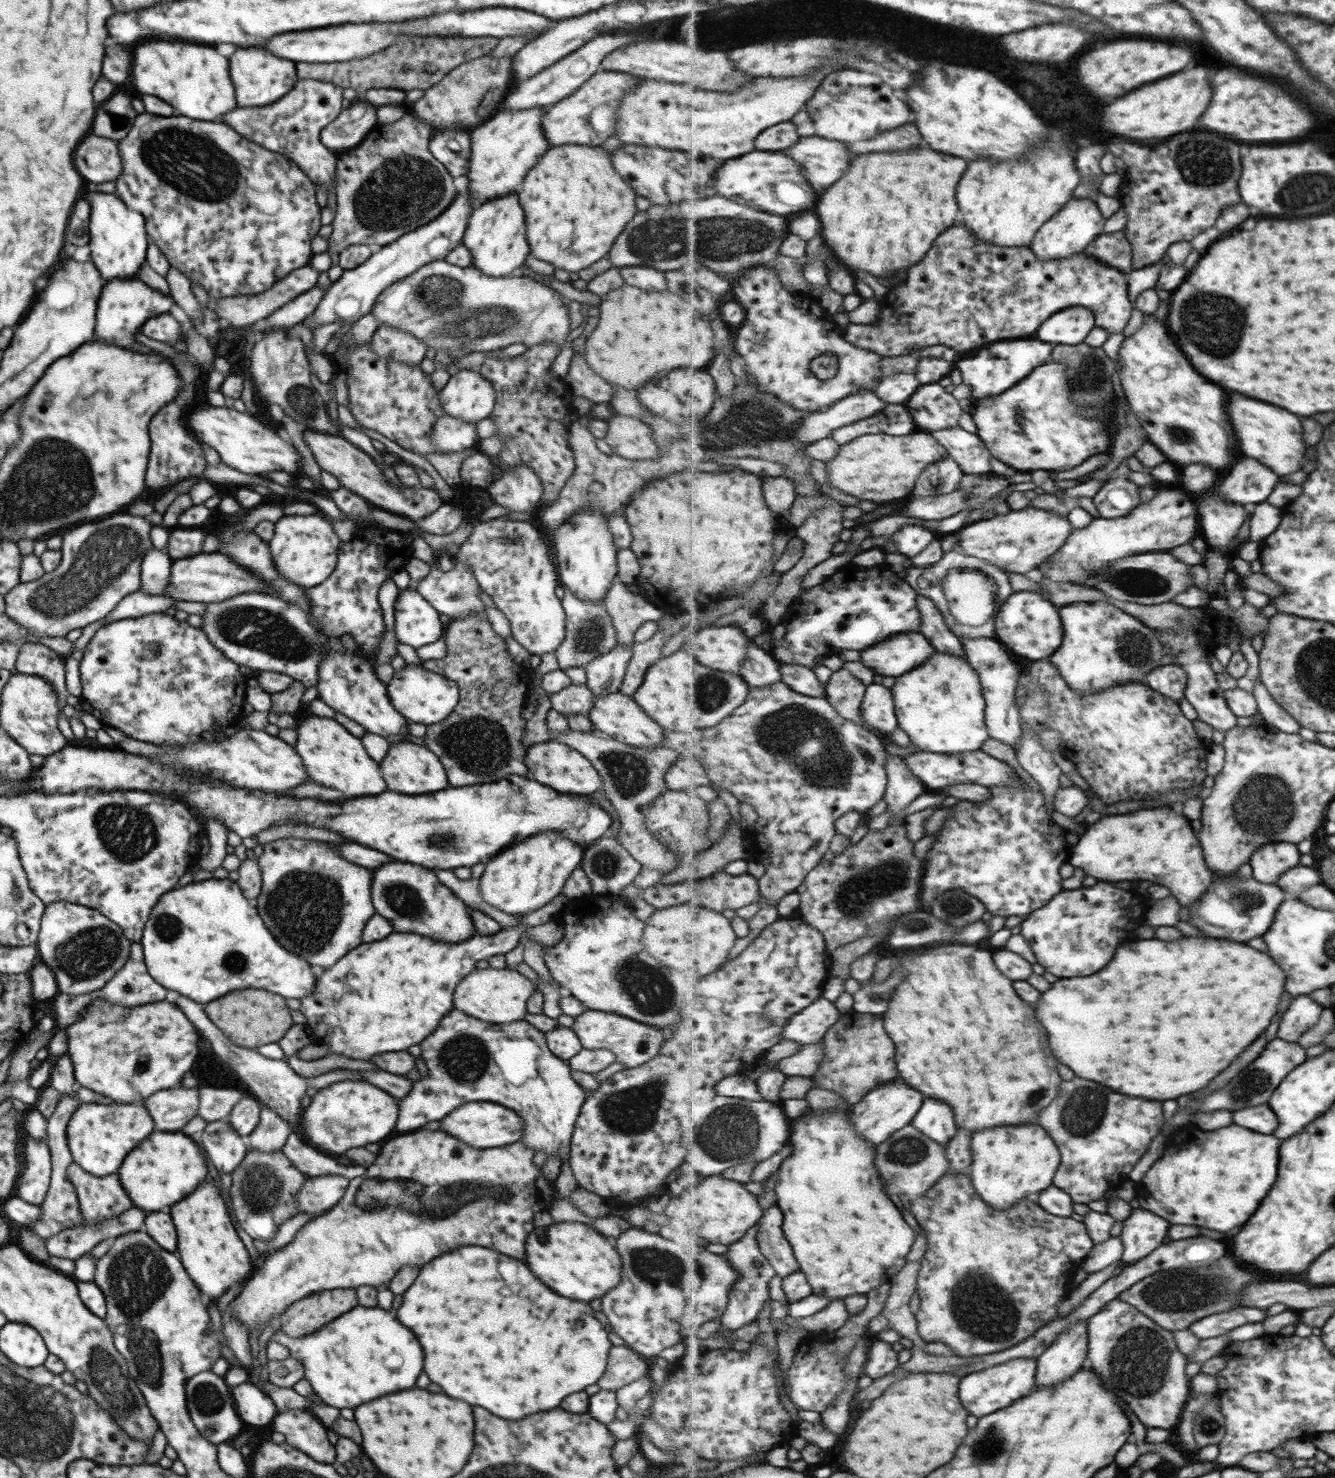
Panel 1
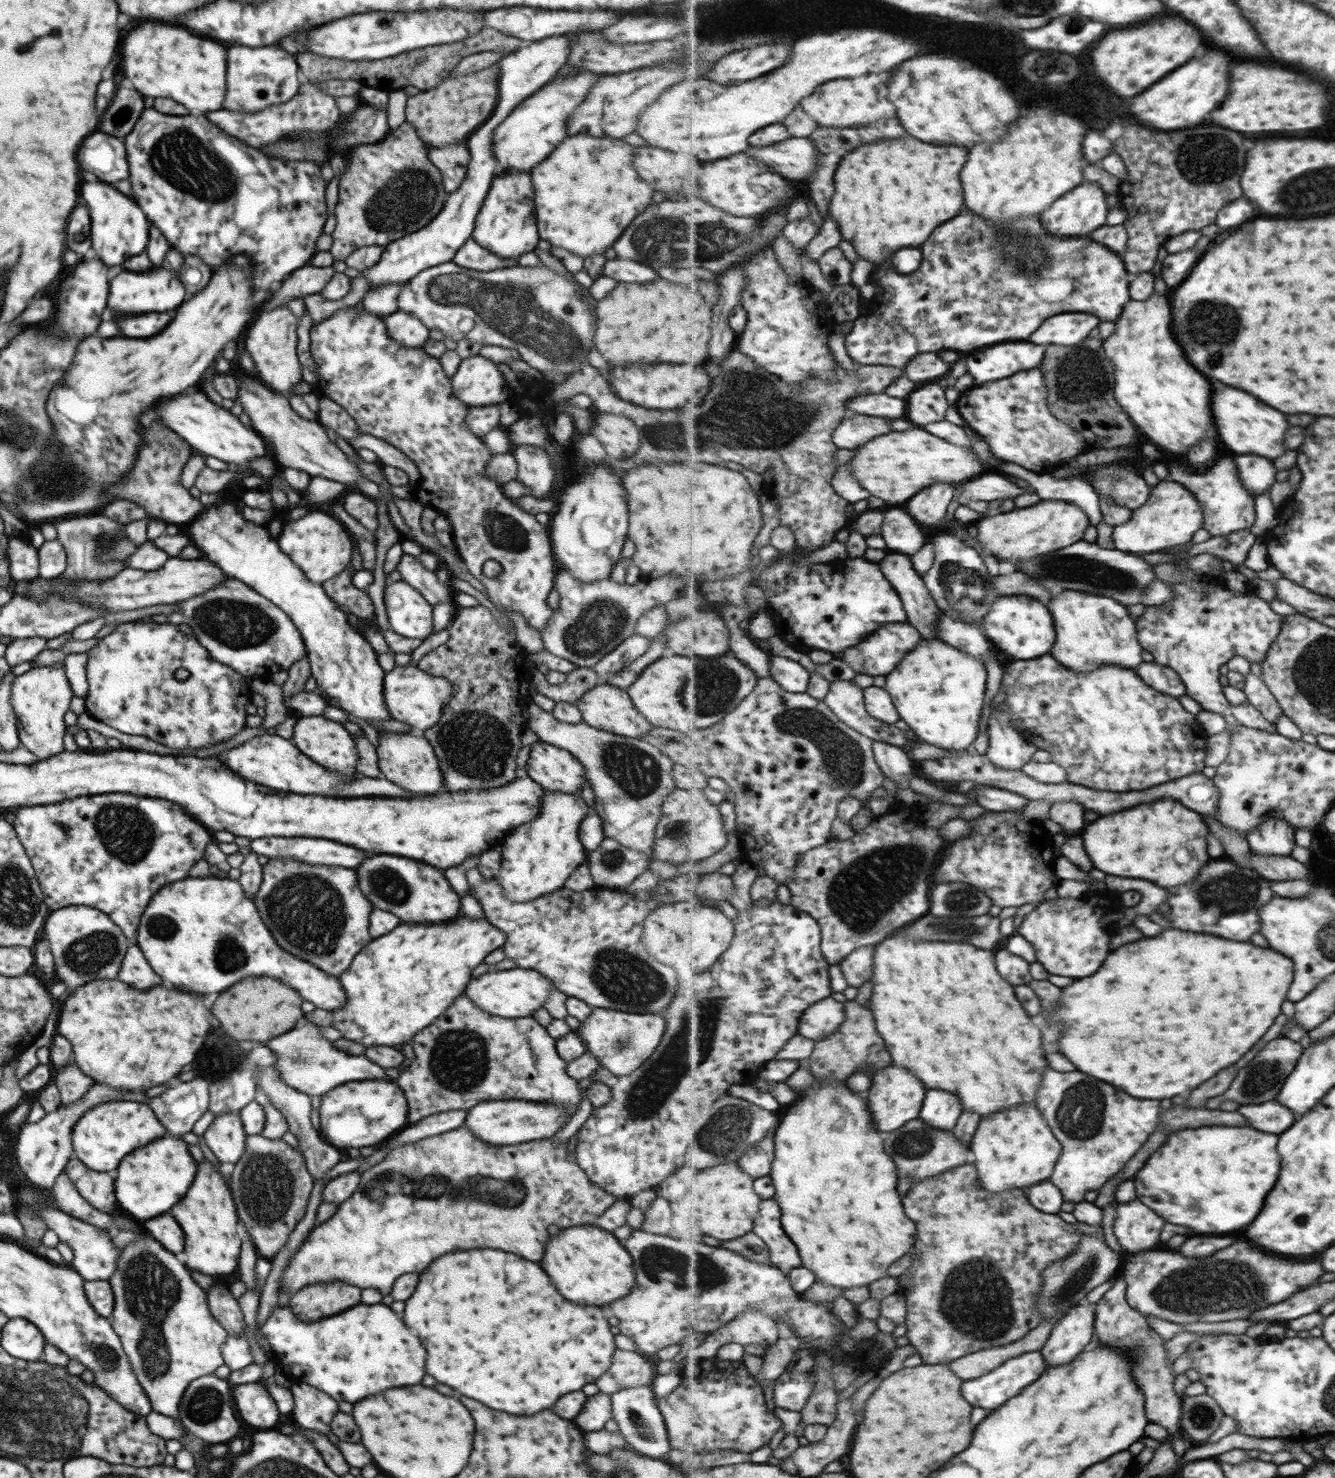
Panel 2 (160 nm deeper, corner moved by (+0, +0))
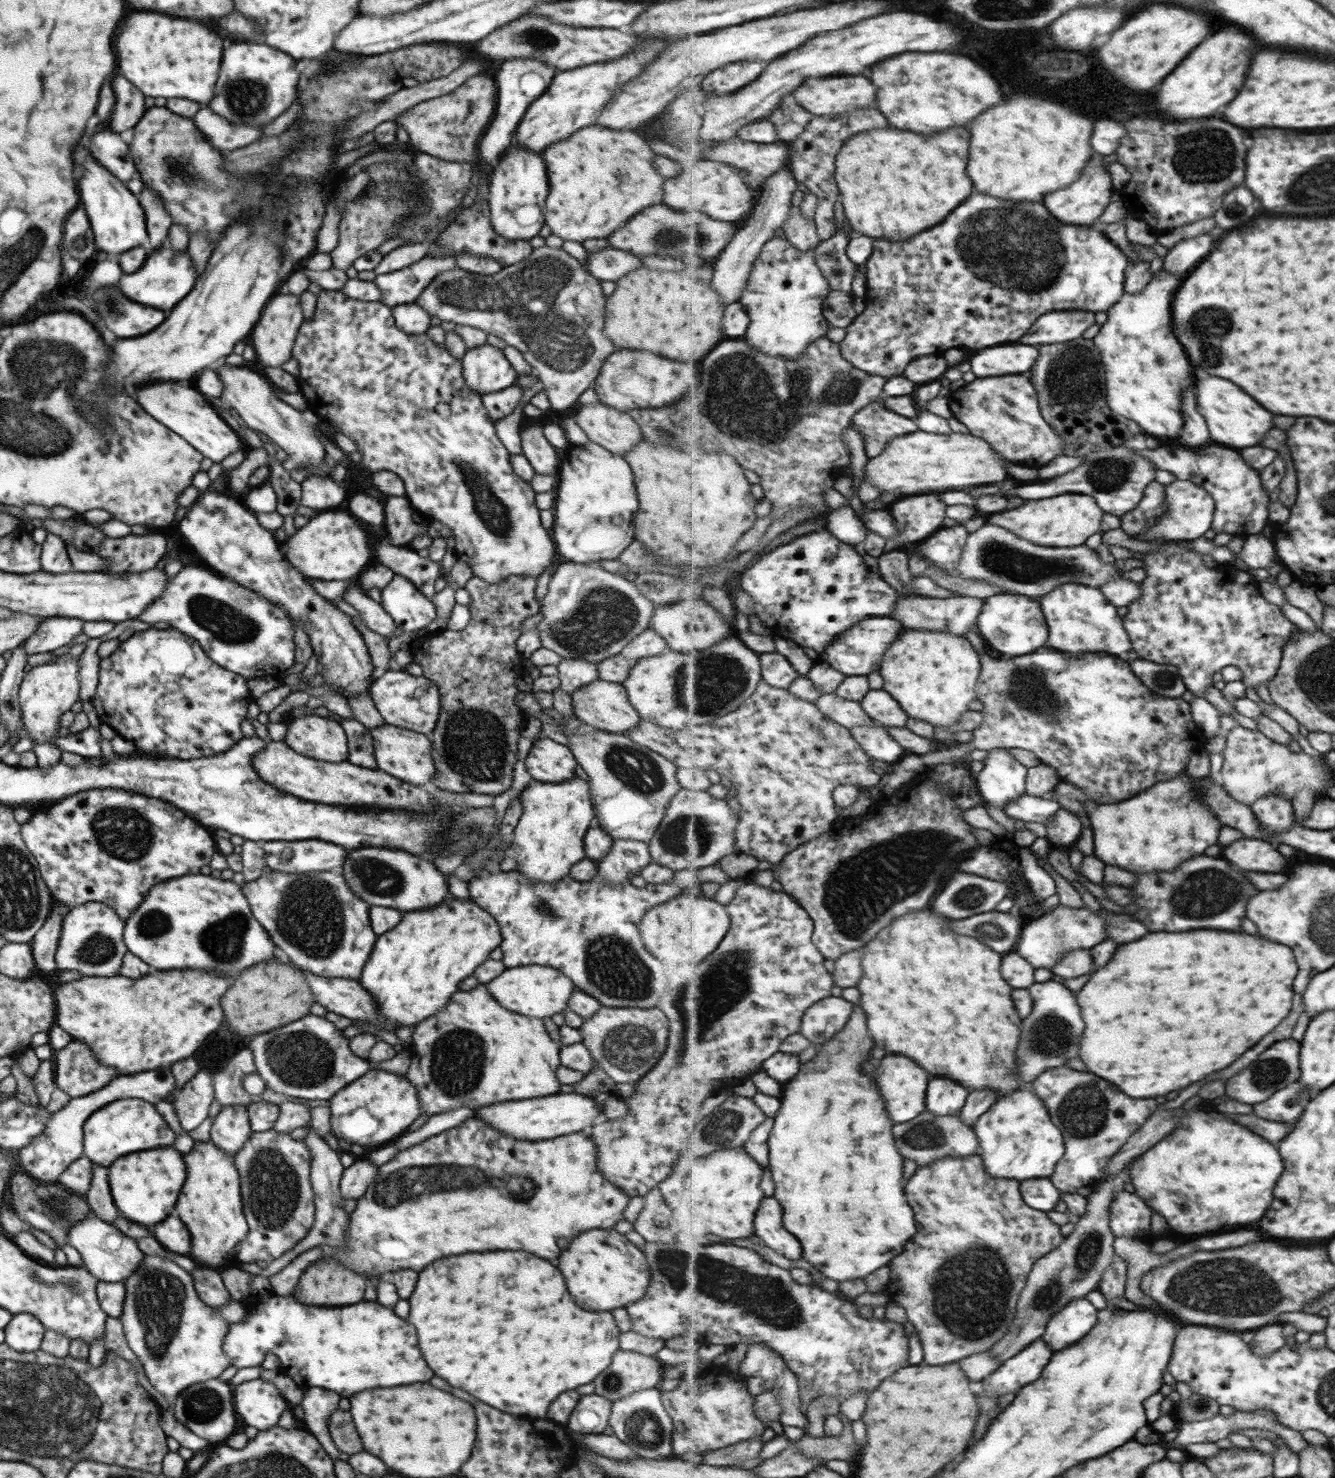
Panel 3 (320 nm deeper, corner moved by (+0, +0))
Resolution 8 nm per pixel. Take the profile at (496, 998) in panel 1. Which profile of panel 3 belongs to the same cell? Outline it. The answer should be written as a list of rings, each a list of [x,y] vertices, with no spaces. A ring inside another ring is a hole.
[[[536,964],[507,968],[493,982],[485,984],[493,999],[503,1008],[528,1016],[532,1020],[550,1018],[567,1007],[568,998],[575,989],[571,980],[556,968]]]

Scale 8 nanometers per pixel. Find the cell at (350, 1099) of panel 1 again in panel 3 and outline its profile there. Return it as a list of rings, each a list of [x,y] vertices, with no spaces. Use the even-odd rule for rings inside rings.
[[[369,1070],[359,1080],[353,1080],[345,1088],[341,1088],[328,1102],[329,1130],[332,1136],[361,1147],[383,1142],[389,1144],[387,1140],[397,1138],[419,1116],[419,1100],[415,1088],[403,1076],[383,1070]]]

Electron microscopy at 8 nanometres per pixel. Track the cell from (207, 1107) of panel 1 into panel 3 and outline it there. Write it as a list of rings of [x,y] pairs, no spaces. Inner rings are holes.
[[[247,1046],[231,1056],[225,1067],[212,1074],[214,1099],[222,1106],[249,1105],[249,1095],[242,1087],[242,1078],[255,1073],[251,1051]]]

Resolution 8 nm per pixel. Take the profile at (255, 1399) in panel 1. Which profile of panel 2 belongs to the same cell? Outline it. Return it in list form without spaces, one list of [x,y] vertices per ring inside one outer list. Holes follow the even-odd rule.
[[[261,1382],[234,1385],[230,1391],[233,1408],[244,1426],[272,1428],[279,1420],[273,1397]]]

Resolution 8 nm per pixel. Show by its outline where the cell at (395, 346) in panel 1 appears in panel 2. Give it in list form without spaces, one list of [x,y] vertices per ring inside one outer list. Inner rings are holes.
[[[396,311],[383,319],[391,340],[405,348],[423,348],[428,338],[428,328],[415,316]]]

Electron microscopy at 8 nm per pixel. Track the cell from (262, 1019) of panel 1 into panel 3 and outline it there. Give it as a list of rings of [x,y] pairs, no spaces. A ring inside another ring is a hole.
[[[273,957],[263,964],[253,964],[245,968],[227,988],[221,998],[221,1008],[225,1014],[225,1022],[229,1028],[241,1036],[251,1037],[259,1032],[267,1032],[277,1028],[279,1024],[289,1024],[309,1014],[310,1006],[314,1003],[312,992],[307,988],[303,974],[297,968],[285,964],[287,958]]]

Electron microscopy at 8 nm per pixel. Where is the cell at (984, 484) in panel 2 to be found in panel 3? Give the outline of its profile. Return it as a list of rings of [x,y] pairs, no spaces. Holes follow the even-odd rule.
[[[1123,445],[1111,446],[1111,448],[1101,448],[1093,452],[1091,456],[1084,457],[1084,463],[1081,463],[1081,466],[1063,476],[1058,476],[1049,482],[1017,488],[1015,496],[1021,496],[1025,500],[1033,500],[1033,498],[1041,500],[1041,498],[1051,498],[1062,494],[1084,494],[1094,496],[1106,513],[1122,517],[1138,507],[1146,495],[1146,488],[1156,481],[1157,475],[1158,468],[1150,458]]]

